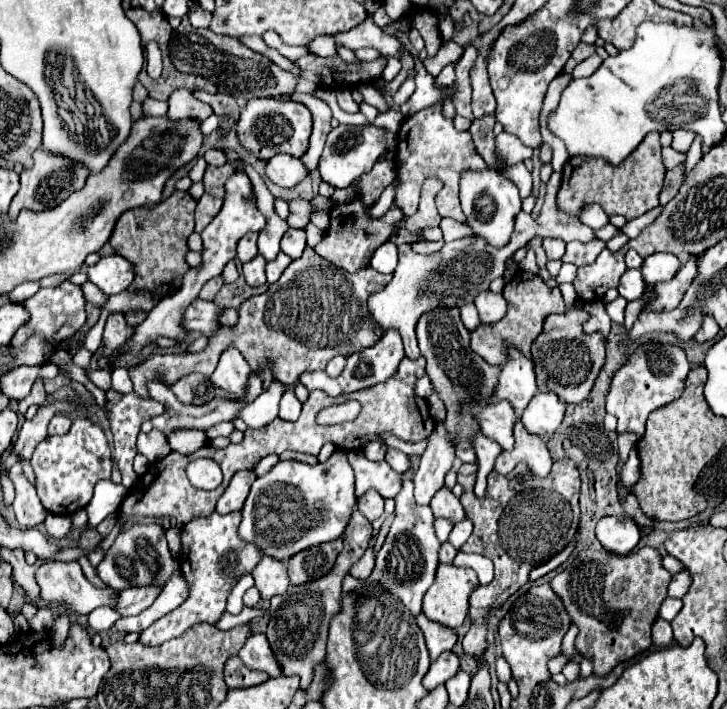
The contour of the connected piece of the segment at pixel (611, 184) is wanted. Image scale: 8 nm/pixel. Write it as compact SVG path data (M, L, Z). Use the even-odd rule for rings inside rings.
M650 132L618 168L614 168L614 164L606 164L606 160L586 160L586 156L570 158L562 170L562 188L558 192L560 210L578 216L584 204L596 202L606 214L620 214L626 220L634 220L650 208L656 208L666 172L660 158L662 146L658 136L658 132Z

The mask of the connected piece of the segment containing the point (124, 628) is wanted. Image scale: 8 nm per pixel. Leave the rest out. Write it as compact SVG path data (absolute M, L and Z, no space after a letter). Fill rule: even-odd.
M174 574L164 590L160 592L160 596L154 600L154 604L150 608L146 608L144 612L140 612L138 616L132 616L132 618L122 618L118 620L110 632L134 632L134 630L144 630L146 626L154 624L154 620L166 616L168 612L172 612L174 608L178 608L178 604L182 604L182 600L186 600L188 596L188 586L184 582L184 576L182 574Z

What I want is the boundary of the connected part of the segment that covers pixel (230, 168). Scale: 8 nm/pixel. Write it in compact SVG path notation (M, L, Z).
M228 162L228 164L224 164L224 166L208 166L208 168L206 168L206 174L204 174L204 178L202 178L206 192L224 198L224 182L226 182L228 176L234 174L236 170L244 170L244 166L242 166L240 162Z

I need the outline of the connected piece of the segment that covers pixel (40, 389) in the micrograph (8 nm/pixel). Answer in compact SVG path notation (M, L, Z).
M36 380L34 382L34 386L32 386L32 392L26 396L26 398L22 398L20 400L20 404L18 404L18 410L20 410L20 414L24 414L32 404L38 404L38 406L42 406L42 404L46 404L46 392L44 392L44 380Z

